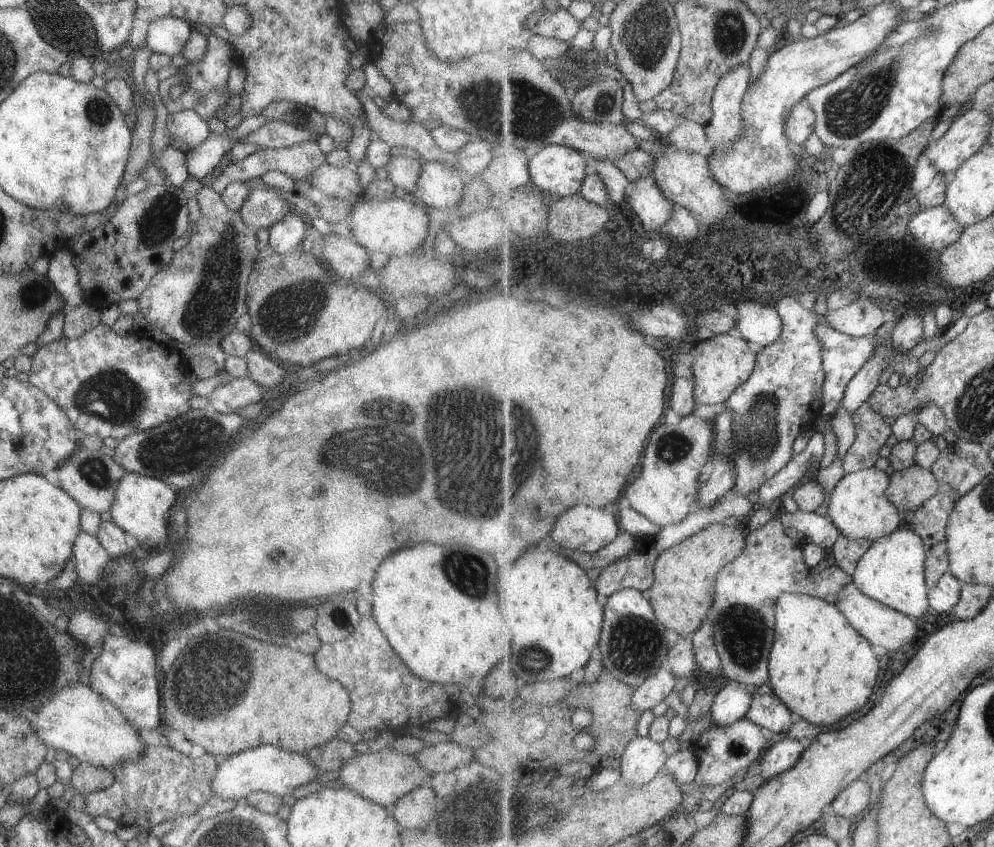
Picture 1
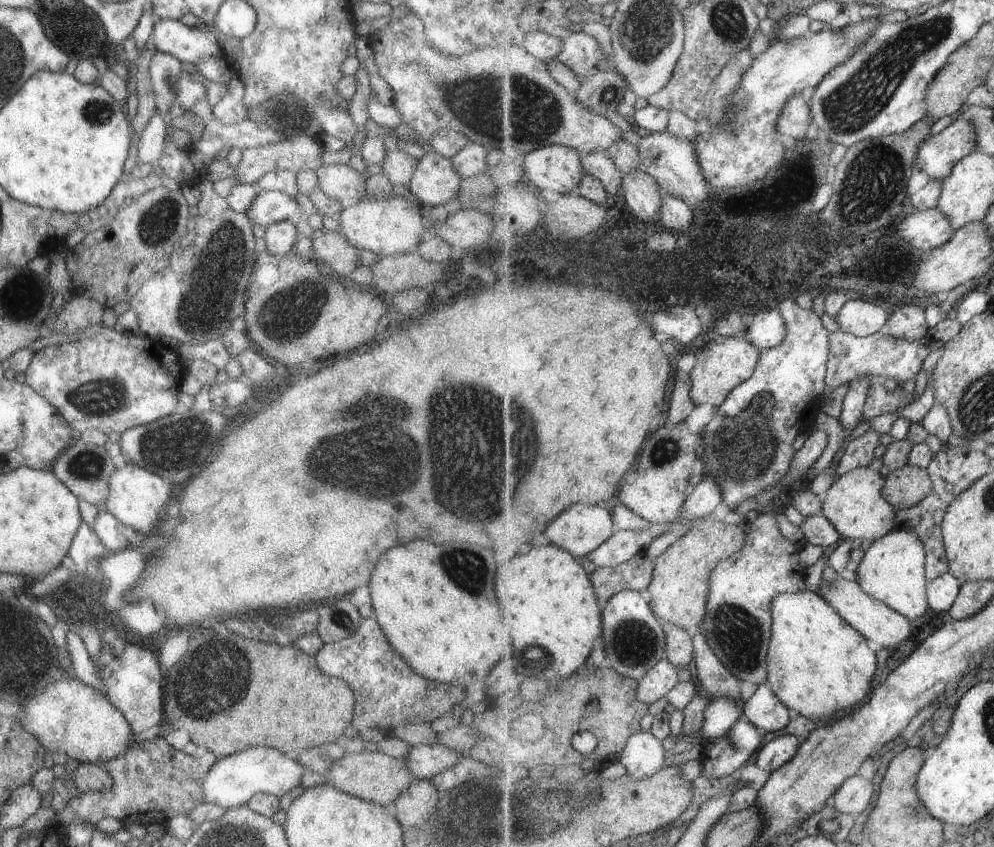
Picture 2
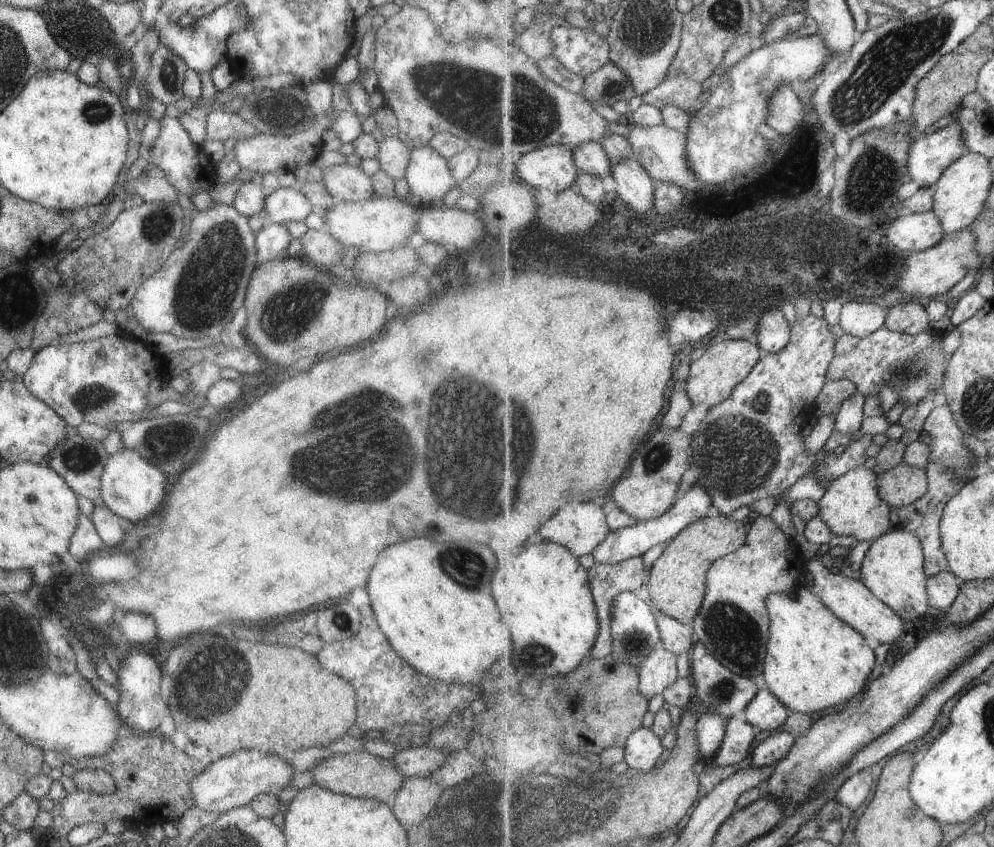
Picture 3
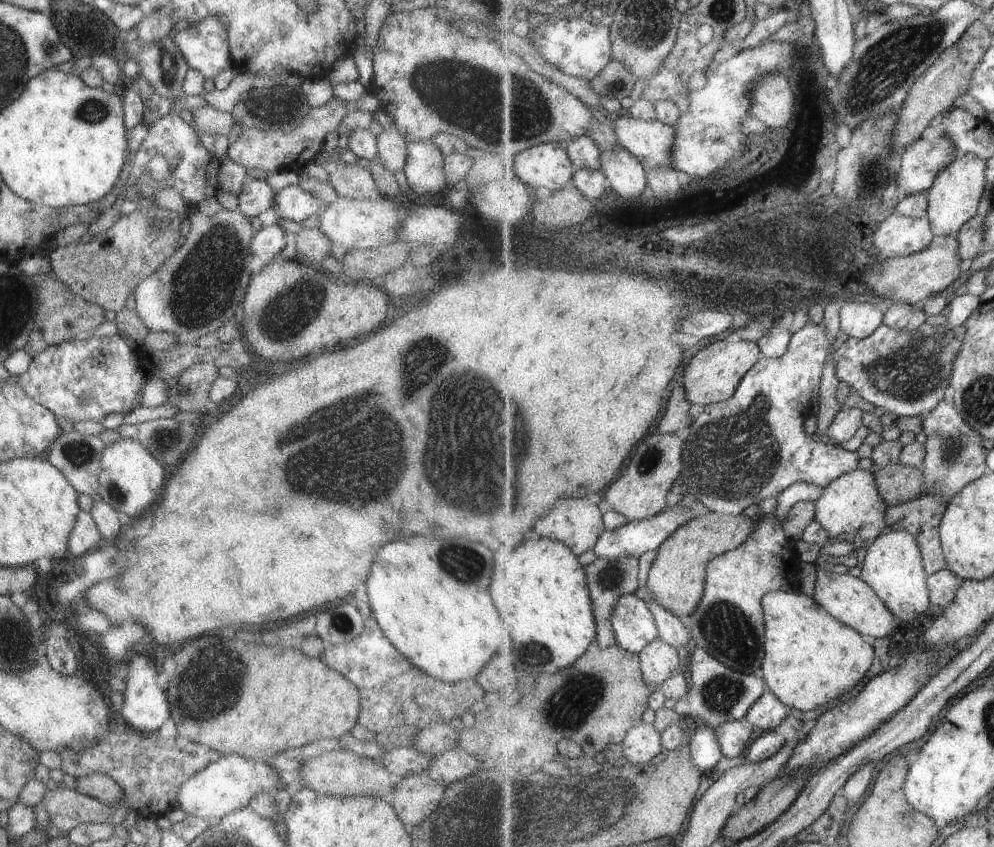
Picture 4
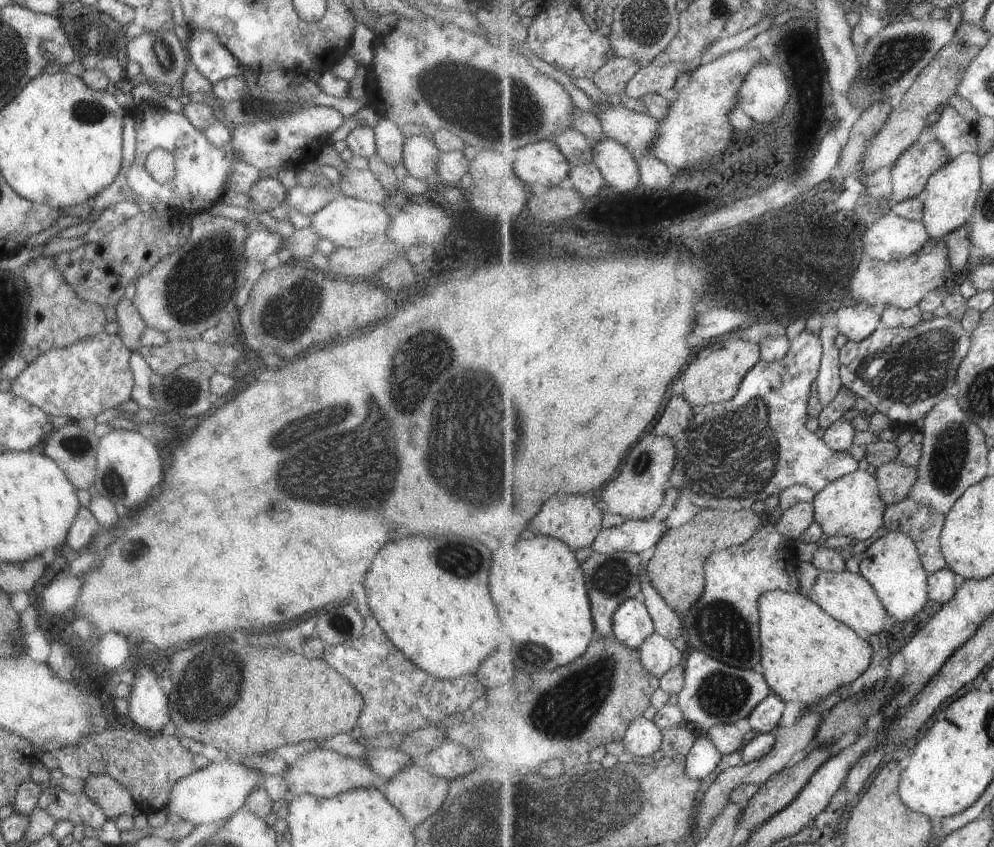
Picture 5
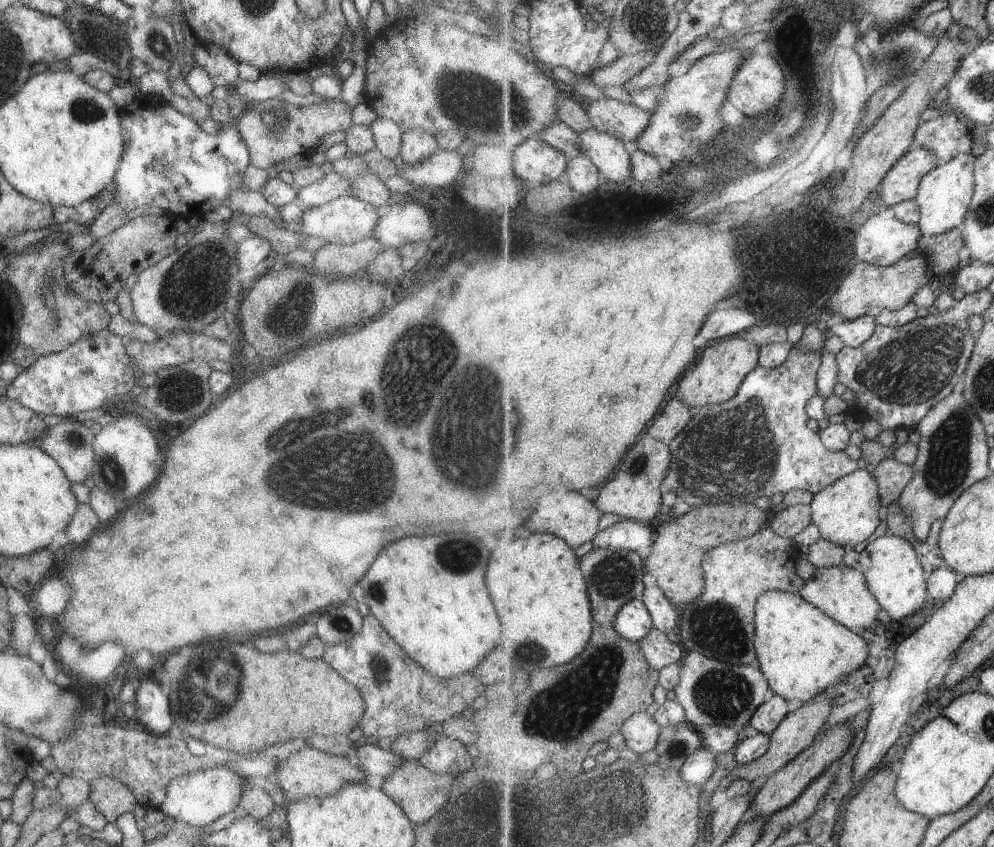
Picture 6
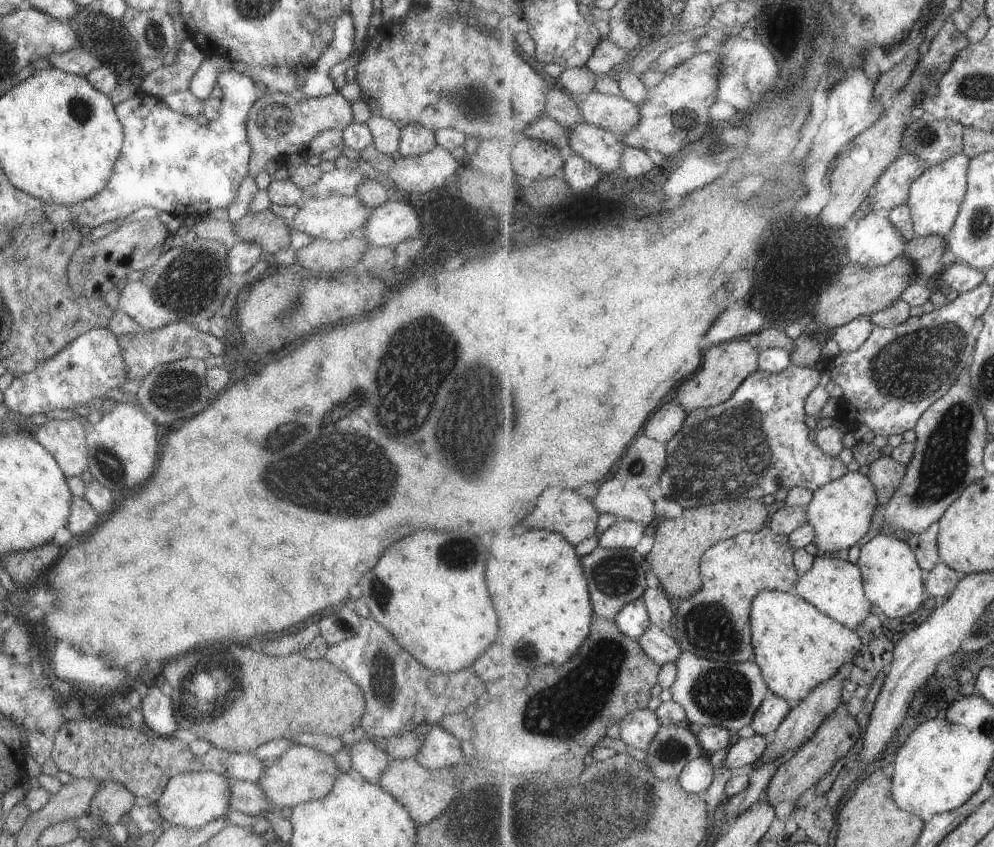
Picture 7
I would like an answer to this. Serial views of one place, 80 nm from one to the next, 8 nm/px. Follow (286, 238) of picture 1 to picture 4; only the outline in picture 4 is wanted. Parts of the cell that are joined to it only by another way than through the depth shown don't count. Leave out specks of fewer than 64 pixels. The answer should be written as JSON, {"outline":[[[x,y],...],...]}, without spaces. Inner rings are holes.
{"outline":[[[278,224],[261,227],[253,233],[246,248],[252,256],[257,256],[266,265],[278,258],[279,252],[285,246],[284,236],[284,231]]]}

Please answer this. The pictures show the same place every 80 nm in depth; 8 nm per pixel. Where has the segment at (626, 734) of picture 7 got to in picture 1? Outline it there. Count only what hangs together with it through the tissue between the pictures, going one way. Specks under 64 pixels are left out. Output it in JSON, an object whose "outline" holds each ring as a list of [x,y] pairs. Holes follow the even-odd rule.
{"outline":[[[639,736],[628,744],[621,758],[622,778],[633,787],[645,786],[664,772],[668,757],[662,743],[650,736]]]}

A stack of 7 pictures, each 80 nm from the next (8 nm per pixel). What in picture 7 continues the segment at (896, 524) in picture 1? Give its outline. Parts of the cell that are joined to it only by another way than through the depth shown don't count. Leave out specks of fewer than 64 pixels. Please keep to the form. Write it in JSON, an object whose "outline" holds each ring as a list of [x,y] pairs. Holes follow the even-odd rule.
{"outline":[[[849,472],[814,493],[811,504],[807,506],[807,522],[815,530],[814,544],[827,554],[849,550],[851,546],[871,532],[873,514],[879,505],[878,494],[867,475]]]}

